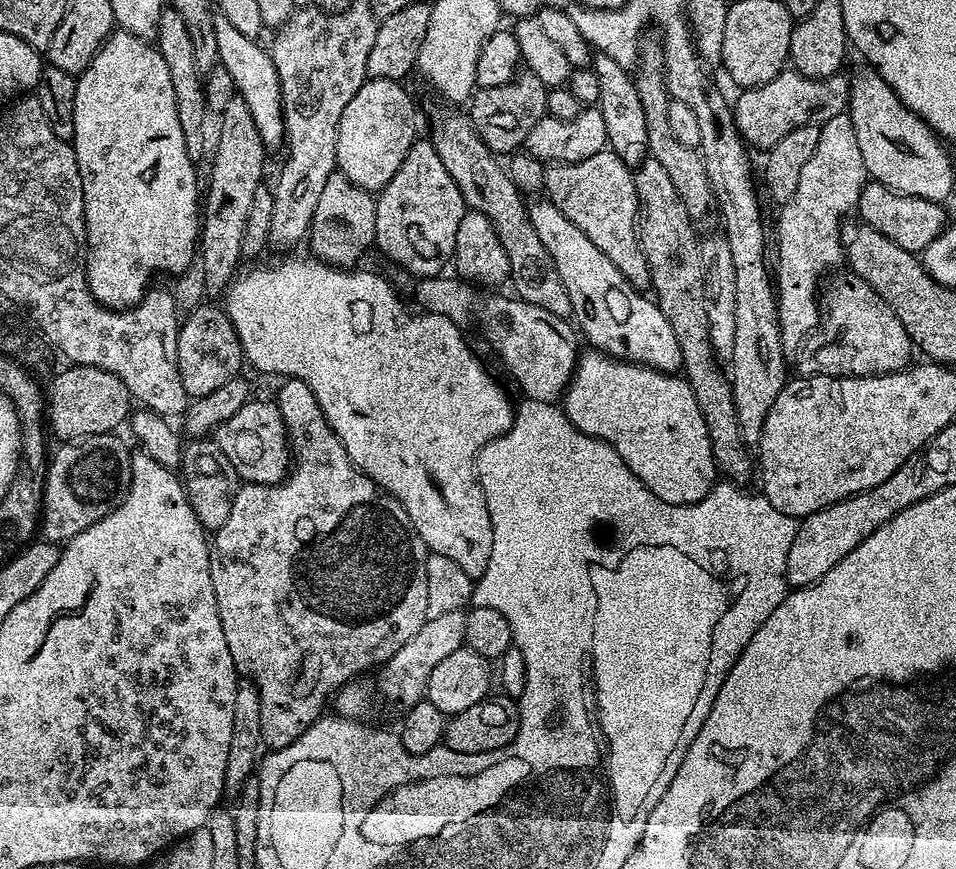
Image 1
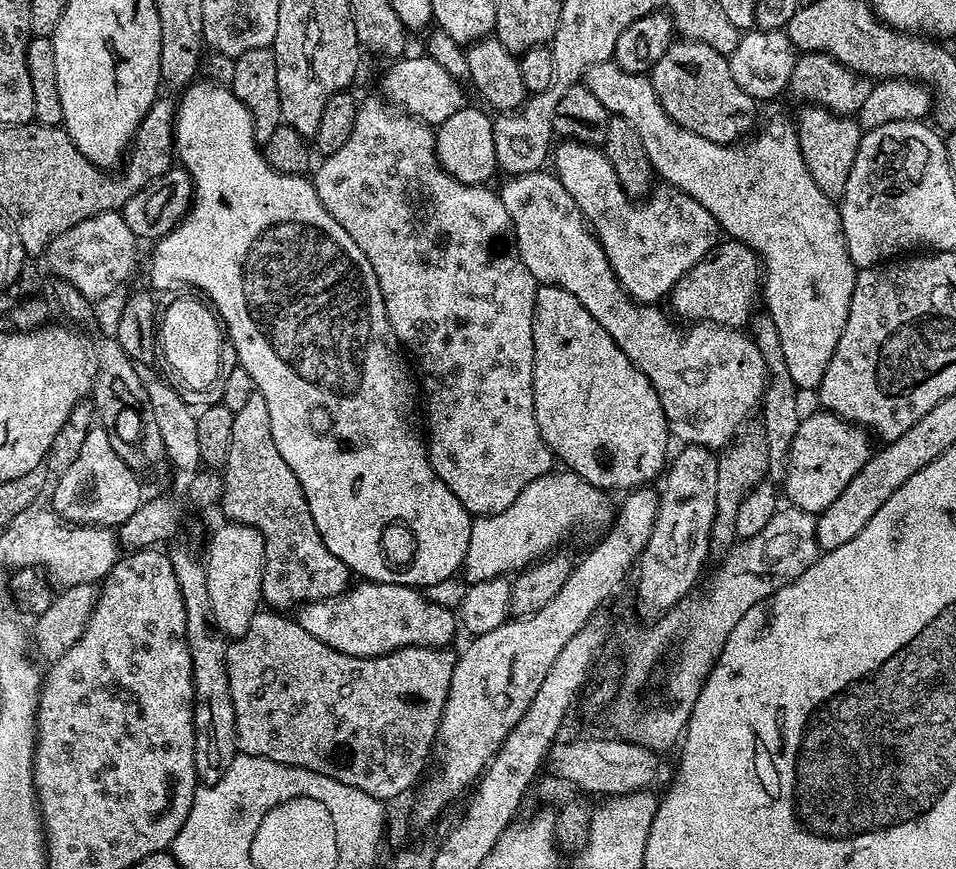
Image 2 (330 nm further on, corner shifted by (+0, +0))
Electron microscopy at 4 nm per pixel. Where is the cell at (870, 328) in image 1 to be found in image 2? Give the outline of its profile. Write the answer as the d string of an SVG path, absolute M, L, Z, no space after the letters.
M615 59L590 66L590 70L584 72L582 82L590 94L594 94L594 98L606 106L609 114L622 117L630 122L630 126L634 126L634 130L638 130L638 138L642 138L642 146L646 146L653 173L663 183L702 202L702 206L714 214L721 229L731 239L741 240L755 250L766 273L762 284L762 300L763 303L768 303L767 315L771 316L774 326L778 326L786 370L790 370L790 378L796 383L797 389L819 389L822 374L826 374L826 366L846 326L858 269L852 263L844 241L839 207L833 197L818 190L814 178L810 178L806 170L795 123L791 119L788 121L778 109L772 108L776 106L768 106L765 107L768 108L765 112L763 109L764 125L757 136L752 136L749 140L741 139L734 144L715 144L675 124L666 110L662 110L662 102L658 102L658 94L654 94L651 79L638 72L622 70Z

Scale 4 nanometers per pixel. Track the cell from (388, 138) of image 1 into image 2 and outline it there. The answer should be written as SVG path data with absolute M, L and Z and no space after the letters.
M426 54L420 56L405 55L403 58L396 58L384 72L380 84L384 87L383 95L391 103L395 104L404 112L409 112L411 116L418 116L426 124L439 126L450 118L450 114L458 114L466 106L464 100L465 85L452 77L434 58Z

